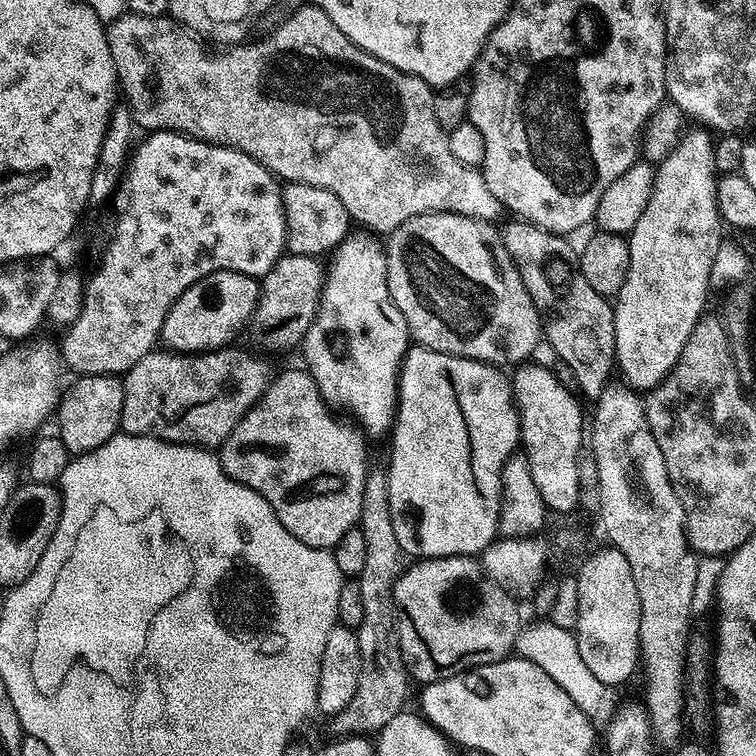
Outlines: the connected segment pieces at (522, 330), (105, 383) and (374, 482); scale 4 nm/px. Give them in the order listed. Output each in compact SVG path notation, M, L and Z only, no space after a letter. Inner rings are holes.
M427 212L418 214L402 226L398 226L393 232L387 233L386 251L388 253L388 285L390 286L390 298L394 298L394 306L402 310L402 318L406 318L408 335L421 348L429 348L442 354L451 356L465 356L471 360L483 360L486 364L505 366L519 366L529 359L534 346L542 338L542 321L540 312L534 306L522 278L518 274L512 256L506 250L503 235L496 228L495 223L486 220L475 220L472 216L463 216L453 212Z
M81 375L73 384L71 381L67 385L64 395L60 397L58 434L62 442L66 442L66 450L72 453L73 457L90 450L98 450L98 446L110 442L110 438L121 431L123 398L124 382L119 375Z
M383 467L369 471L362 490L362 514L359 528L366 537L366 566L362 566L360 589L362 590L362 626L355 629L358 646L362 650L362 674L358 678L358 690L350 698L350 706L334 718L337 733L379 734L399 712L405 711L410 677L408 667L400 653L400 639L396 633L396 607L394 586L402 571L402 553L398 546L398 534L394 534L394 518L390 518L390 486Z

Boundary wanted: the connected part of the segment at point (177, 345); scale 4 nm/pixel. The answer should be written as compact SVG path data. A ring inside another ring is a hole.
M222 270L194 282L184 291L170 306L170 314L166 314L166 322L160 331L160 340L163 341L171 351L191 354L194 352L215 352L218 348L227 348L233 343L232 340L250 321L255 317L256 304L260 300L261 281L254 276L247 276L241 272Z

